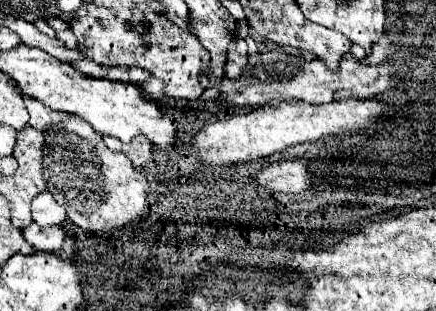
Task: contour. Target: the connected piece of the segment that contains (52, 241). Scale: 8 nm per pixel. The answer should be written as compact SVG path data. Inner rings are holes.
M29 224L23 230L23 236L33 246L35 252L57 252L65 240L65 232L59 226L41 228L37 224Z

